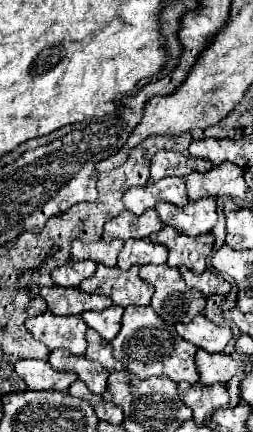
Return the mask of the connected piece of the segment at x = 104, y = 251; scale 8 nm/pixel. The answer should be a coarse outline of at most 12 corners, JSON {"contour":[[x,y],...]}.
{"contour":[[122,240],[72,242],[72,260],[116,266]]}

